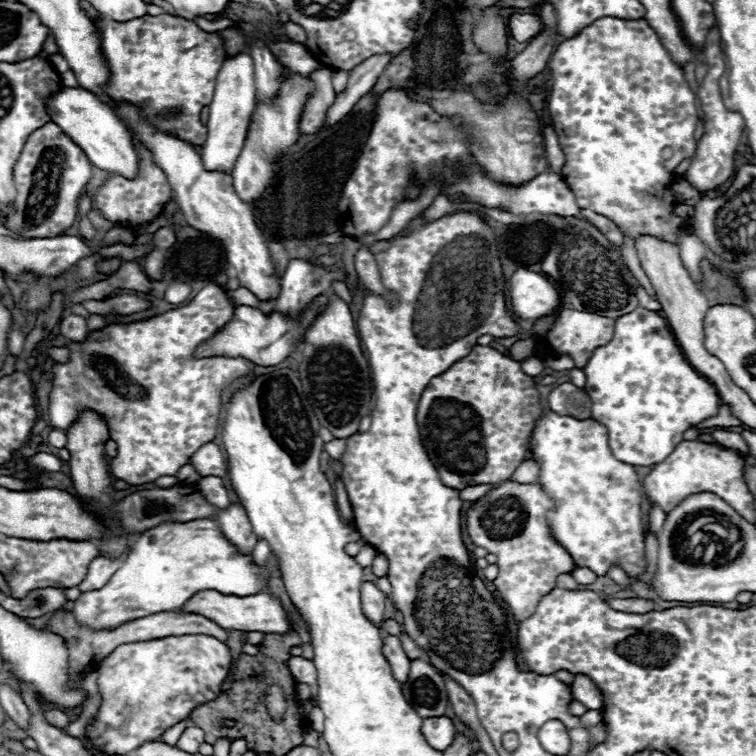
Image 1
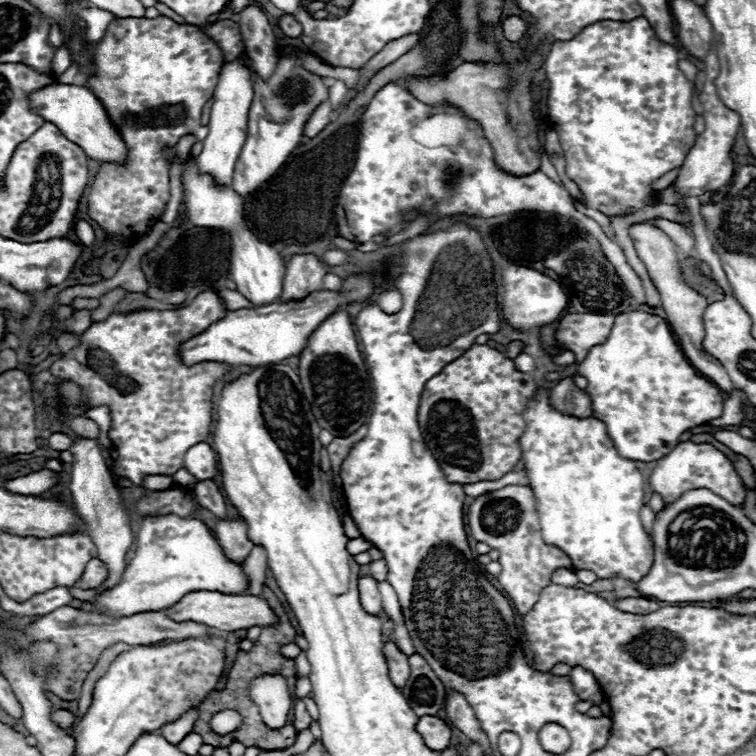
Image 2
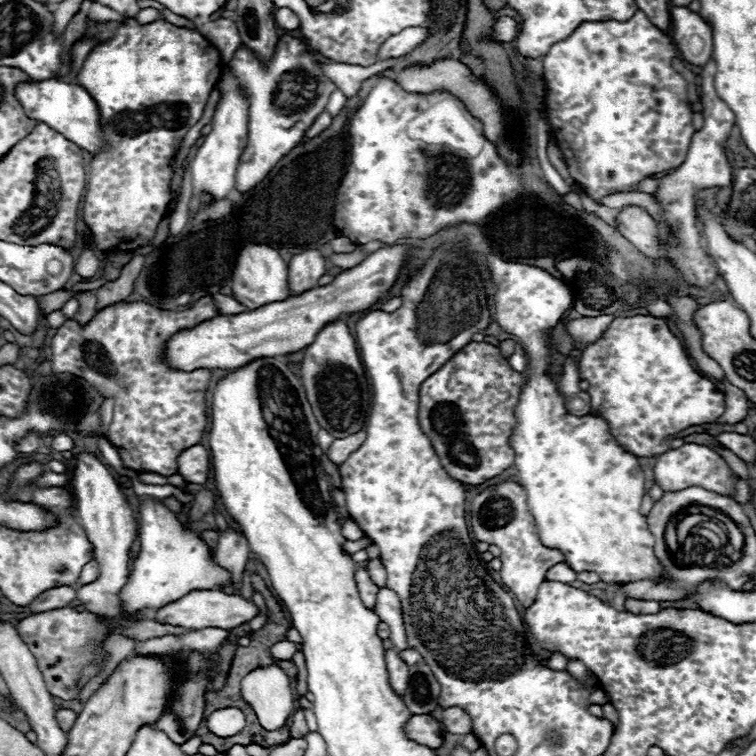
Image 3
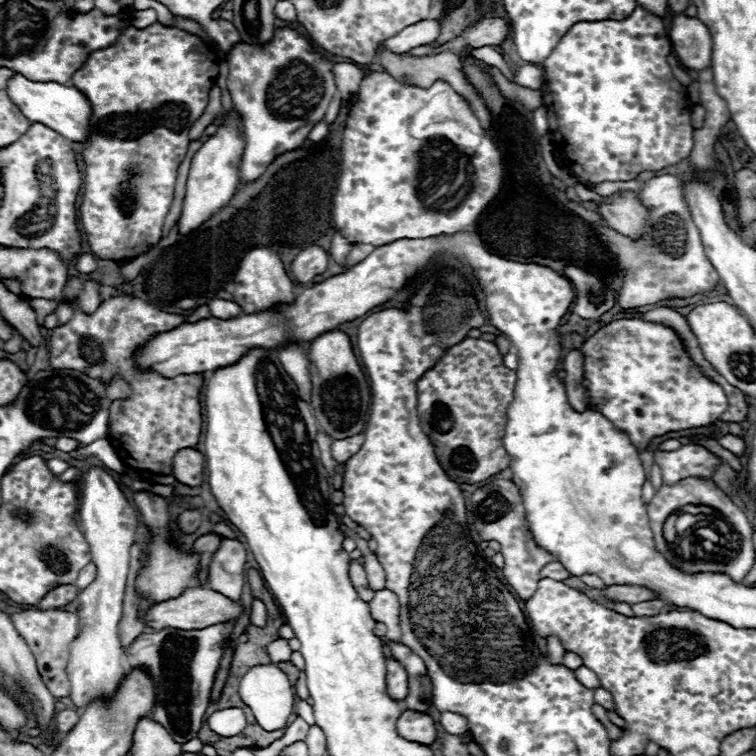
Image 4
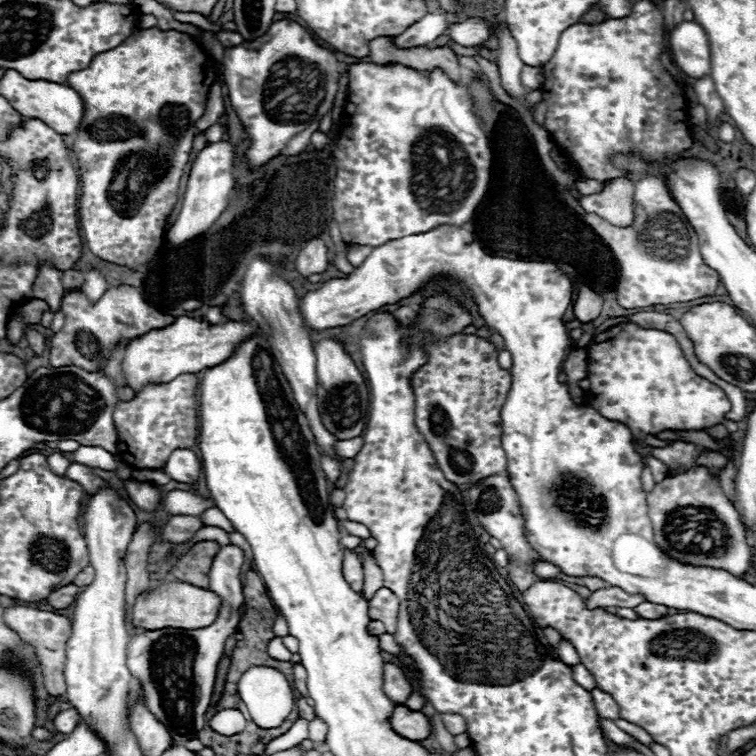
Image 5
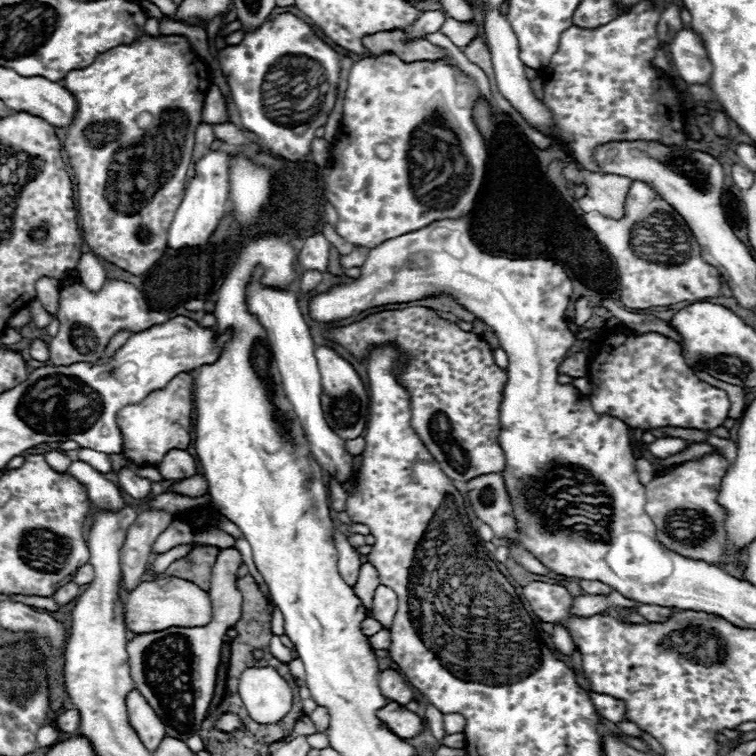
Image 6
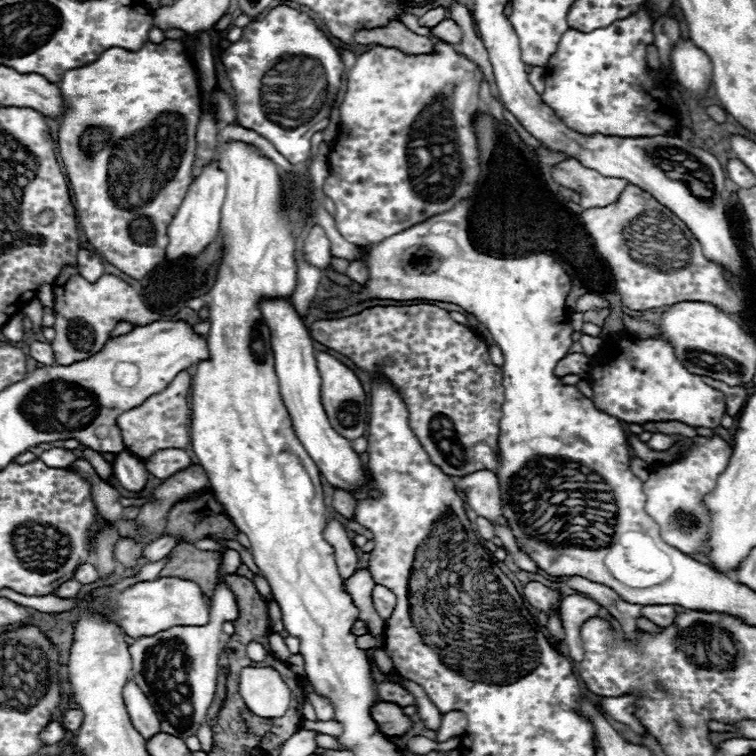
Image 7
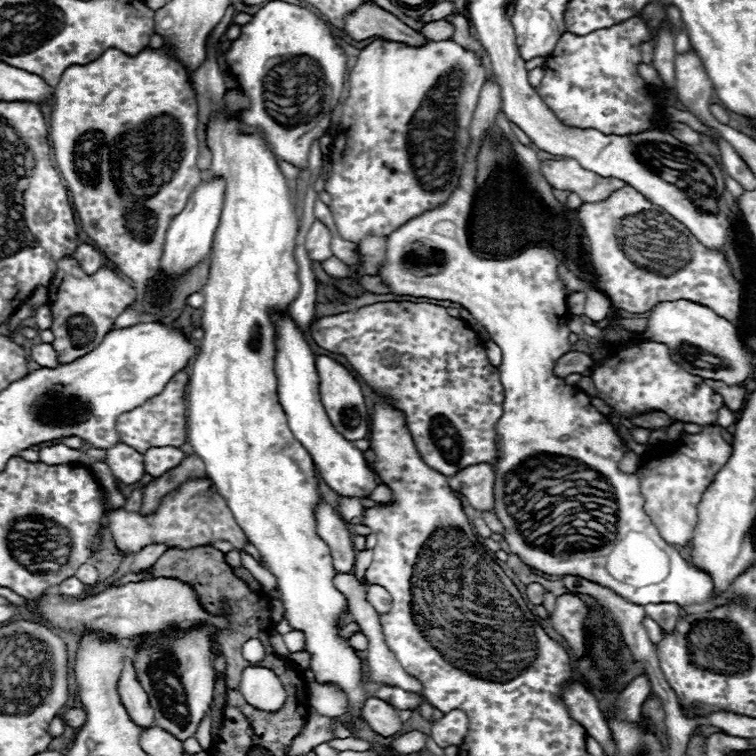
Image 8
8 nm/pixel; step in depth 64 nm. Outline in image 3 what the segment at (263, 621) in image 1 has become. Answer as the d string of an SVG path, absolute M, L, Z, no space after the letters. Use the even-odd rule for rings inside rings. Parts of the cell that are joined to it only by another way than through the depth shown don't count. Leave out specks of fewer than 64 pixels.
M192 590L186 596L182 596L176 602L166 604L156 612L156 620L162 620L164 624L174 624L174 626L186 626L186 628L224 628L232 630L240 624L250 622L254 616L260 614L260 608L252 602L242 598L240 594L226 594L222 590Z

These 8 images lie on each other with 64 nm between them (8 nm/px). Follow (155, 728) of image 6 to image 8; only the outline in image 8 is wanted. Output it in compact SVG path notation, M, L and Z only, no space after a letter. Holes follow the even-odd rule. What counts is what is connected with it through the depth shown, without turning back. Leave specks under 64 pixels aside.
M126 658L126 668L122 670L122 676L118 682L118 694L120 694L120 700L126 708L126 712L130 714L130 718L136 726L150 728L156 724L154 722L154 708L150 706L144 688L138 684L138 680L134 676L134 668L132 668L130 658Z

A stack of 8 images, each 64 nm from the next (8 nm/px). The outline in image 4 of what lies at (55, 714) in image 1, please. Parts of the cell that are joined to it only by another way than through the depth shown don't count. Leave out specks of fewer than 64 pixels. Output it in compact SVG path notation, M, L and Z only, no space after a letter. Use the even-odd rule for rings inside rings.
M62 710L62 712L56 714L56 728L60 732L70 732L76 726L78 718L80 718L78 712L74 712L74 710Z

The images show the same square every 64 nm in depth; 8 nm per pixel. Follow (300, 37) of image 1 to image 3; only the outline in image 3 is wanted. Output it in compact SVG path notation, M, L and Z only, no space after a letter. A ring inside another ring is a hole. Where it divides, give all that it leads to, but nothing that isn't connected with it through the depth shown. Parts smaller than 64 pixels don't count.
M280 8L276 14L274 14L274 20L280 28L284 28L286 32L292 32L292 30L298 30L300 28L300 22L298 18L294 16L294 12L290 12L288 8Z

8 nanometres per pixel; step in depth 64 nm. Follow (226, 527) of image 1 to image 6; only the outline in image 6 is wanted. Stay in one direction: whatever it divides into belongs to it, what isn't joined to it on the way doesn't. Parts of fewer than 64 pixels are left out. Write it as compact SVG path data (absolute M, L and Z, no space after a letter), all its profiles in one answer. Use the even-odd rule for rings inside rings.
M222 548L214 566L210 580L210 598L212 598L212 622L198 628L166 628L148 634L136 634L128 644L126 652L130 658L130 676L152 706L156 716L166 724L166 734L170 738L188 740L194 736L210 708L214 688L216 688L216 670L220 666L220 650L226 638L226 632L240 620L242 594L236 586L236 572L242 564L242 554L236 548Z

